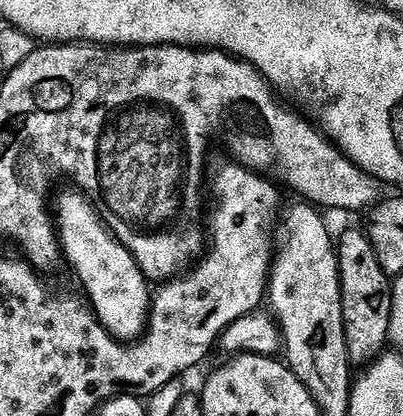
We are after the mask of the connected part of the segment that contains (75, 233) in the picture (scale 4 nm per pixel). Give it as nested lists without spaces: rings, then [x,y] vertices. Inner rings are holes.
[[[73,190],[62,192],[56,199],[56,211],[54,207],[62,255],[68,258],[81,285],[88,290],[86,298],[104,328],[117,337],[139,336],[150,310],[150,287],[148,291],[145,272],[133,259],[131,250],[122,246],[109,231],[93,200],[79,190]]]

